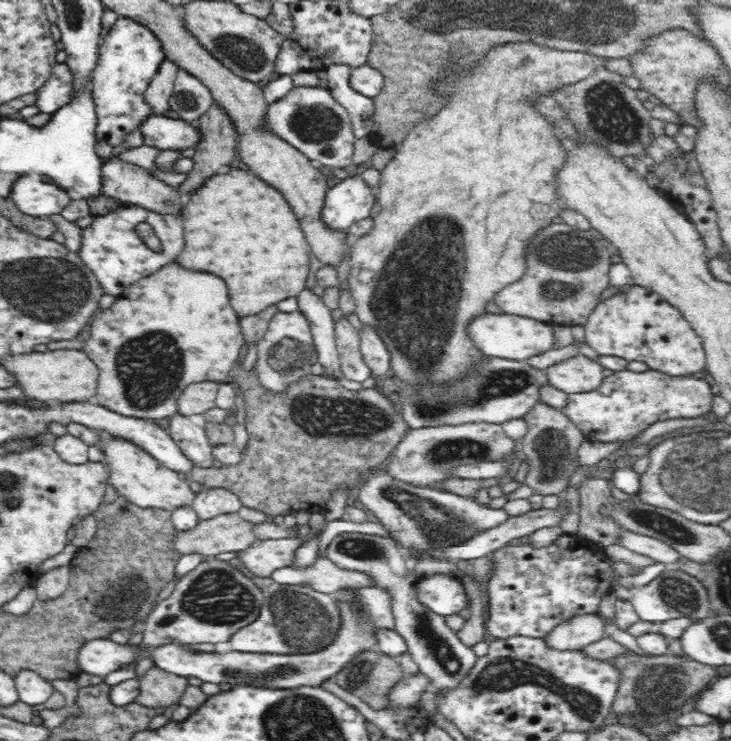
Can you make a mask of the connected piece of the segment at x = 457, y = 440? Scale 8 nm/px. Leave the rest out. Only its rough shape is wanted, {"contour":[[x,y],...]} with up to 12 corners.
{"contour":[[488,422],[409,429],[384,469],[429,487],[517,441]]}

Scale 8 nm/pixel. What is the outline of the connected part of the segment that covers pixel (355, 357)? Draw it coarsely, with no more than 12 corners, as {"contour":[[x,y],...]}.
{"contour":[[335,322],[343,376],[360,383],[372,377],[360,350],[359,330]]}

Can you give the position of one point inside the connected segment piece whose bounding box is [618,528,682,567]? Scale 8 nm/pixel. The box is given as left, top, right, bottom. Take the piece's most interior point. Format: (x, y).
(648, 546)

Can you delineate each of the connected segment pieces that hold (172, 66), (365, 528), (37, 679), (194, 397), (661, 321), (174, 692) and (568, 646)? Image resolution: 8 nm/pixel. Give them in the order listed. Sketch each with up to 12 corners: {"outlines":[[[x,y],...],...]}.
{"outlines":[[[164,59],[145,91],[152,114],[170,110],[173,83],[180,70]],[[330,521],[322,532],[319,558],[341,534],[390,537],[381,523]],[[32,670],[15,676],[19,700],[44,704],[55,692]],[[219,383],[189,384],[177,398],[184,416],[216,406]],[[632,284],[584,330],[600,355],[672,376],[706,368],[701,339],[660,294]],[[152,665],[135,702],[155,709],[178,703],[189,683]],[[598,614],[572,616],[543,639],[556,650],[583,650],[606,636]]]}

